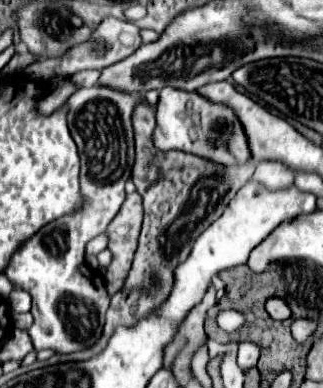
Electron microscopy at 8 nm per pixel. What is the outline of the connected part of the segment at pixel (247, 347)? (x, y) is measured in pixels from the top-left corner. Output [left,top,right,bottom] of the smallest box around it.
[237,342,259,370]

